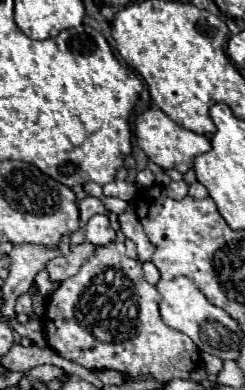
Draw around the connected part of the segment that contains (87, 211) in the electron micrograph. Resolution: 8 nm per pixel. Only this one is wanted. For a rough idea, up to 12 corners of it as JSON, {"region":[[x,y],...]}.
{"region":[[87,196],[79,202],[81,224],[95,214],[105,214],[99,198]]}

